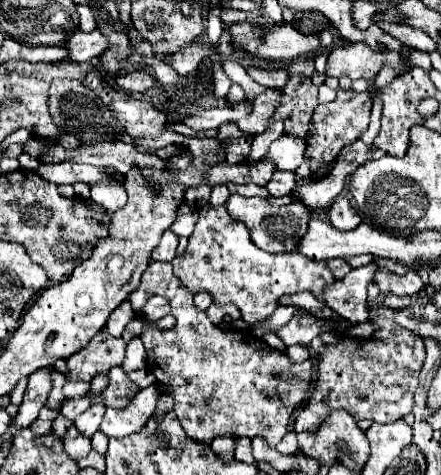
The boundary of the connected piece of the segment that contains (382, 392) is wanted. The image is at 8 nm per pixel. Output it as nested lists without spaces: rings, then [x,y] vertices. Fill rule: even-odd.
[[[379,319],[349,327],[337,345],[327,345],[319,359],[319,379],[307,407],[295,419],[295,433],[315,433],[317,425],[335,409],[347,409],[355,419],[393,423],[413,409],[419,369],[425,361],[423,339],[393,321]]]

